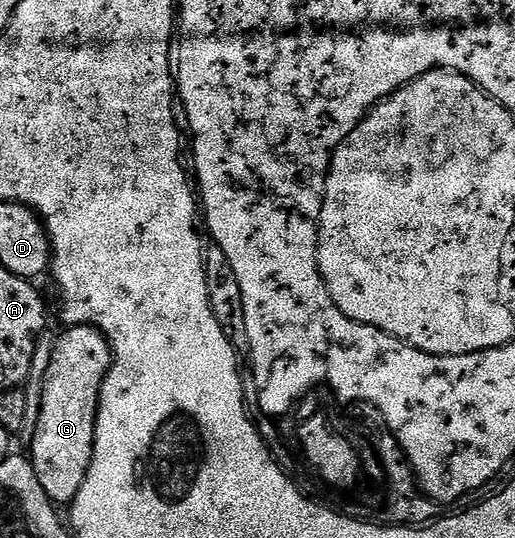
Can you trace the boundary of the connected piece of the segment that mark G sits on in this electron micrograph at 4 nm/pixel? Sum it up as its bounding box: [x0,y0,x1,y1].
[28,326,113,504]

